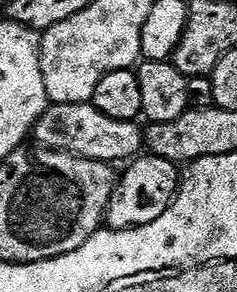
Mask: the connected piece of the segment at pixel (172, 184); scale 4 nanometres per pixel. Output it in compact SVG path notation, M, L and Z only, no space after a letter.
M142 154L129 161L125 168L126 173L117 177L106 211L105 223L115 230L139 228L148 222L156 222L156 218L160 218L160 214L170 208L180 187L180 168L171 160Z

